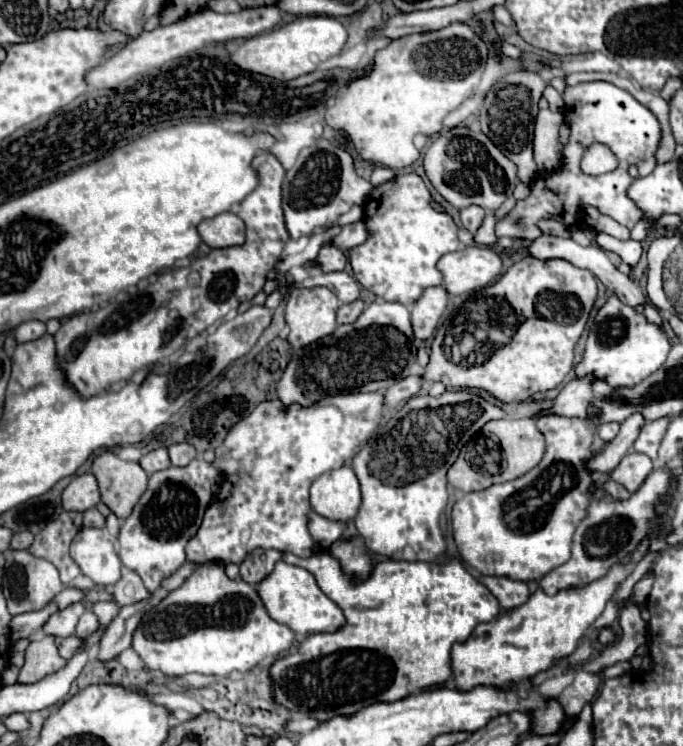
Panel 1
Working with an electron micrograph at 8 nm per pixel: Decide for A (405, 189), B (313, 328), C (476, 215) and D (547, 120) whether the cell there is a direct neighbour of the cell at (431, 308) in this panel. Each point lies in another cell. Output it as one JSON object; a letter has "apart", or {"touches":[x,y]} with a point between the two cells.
{"A":{"touches":[424,290]},"B":"apart","C":"apart","D":"apart"}

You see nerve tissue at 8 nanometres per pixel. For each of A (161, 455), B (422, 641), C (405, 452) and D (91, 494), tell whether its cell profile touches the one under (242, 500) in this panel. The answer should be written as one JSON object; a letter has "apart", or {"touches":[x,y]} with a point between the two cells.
{"A":"apart","B":{"touches":[299,556]},"C":{"touches":[365,442]},"D":"apart"}

